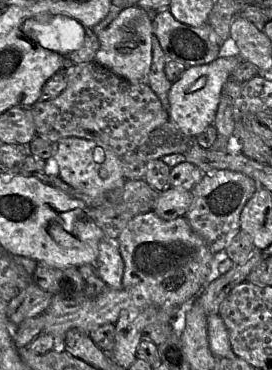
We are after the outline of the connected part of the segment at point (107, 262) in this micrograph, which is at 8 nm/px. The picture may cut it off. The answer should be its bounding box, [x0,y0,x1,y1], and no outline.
[96,239,124,289]

